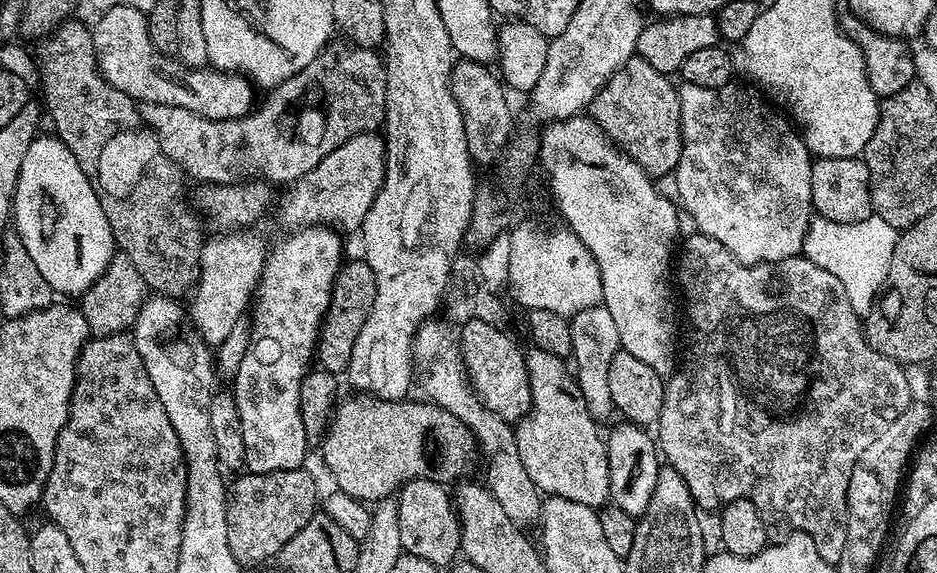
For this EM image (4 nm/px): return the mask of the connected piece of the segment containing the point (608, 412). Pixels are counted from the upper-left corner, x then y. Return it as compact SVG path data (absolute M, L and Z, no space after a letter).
M598 303L593 308L575 312L570 318L573 348L571 359L574 364L576 384L582 390L582 398L586 402L586 410L597 422L611 421L614 416L612 399L610 398L610 361L614 354L622 351L618 338L618 325L615 324L610 310L606 310L603 303Z

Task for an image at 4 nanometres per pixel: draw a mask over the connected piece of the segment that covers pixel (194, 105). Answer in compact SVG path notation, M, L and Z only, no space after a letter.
M114 6L103 9L97 16L100 17L97 18L92 28L96 61L100 67L100 73L106 78L106 82L110 82L110 86L118 86L118 90L122 90L137 102L182 106L182 110L190 110L194 114L211 120L229 120L253 111L254 85L251 80L241 78L231 72L219 71L211 66L185 70L175 59L163 56L158 50L154 50L154 42L150 42L148 17L142 10L132 6Z

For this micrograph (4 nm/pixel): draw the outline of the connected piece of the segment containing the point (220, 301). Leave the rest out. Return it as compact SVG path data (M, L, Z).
M233 230L217 235L218 238L209 239L200 251L200 277L190 293L192 305L187 305L186 312L192 327L210 346L226 342L230 330L234 330L239 320L245 319L256 295L256 283L264 269L266 247L263 238L252 231L256 230Z

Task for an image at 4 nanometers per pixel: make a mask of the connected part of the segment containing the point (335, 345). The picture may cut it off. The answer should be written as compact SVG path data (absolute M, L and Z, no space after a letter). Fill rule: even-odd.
M362 258L341 263L340 273L330 294L330 306L324 315L324 325L320 328L320 340L316 344L315 359L319 367L337 374L347 373L350 354L354 354L354 342L362 334L362 325L370 318L370 306L374 306L374 270Z

